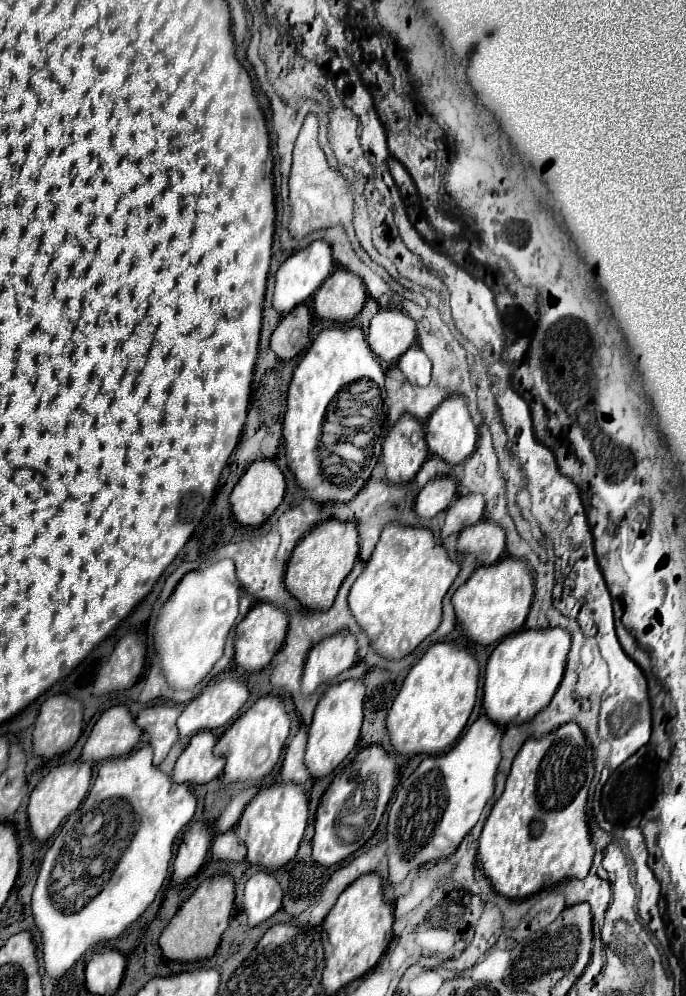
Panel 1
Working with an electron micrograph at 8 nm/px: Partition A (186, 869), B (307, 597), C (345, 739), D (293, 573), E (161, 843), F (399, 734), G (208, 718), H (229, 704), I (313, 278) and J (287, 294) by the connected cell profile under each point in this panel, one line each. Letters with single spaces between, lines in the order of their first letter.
A
B D
C
E
F
G H
I J

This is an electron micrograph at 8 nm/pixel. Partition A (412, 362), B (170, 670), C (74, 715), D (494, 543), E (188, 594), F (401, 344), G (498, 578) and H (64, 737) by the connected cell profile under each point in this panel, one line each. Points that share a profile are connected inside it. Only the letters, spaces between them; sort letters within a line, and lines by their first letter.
A
B E
C H
D
F
G

